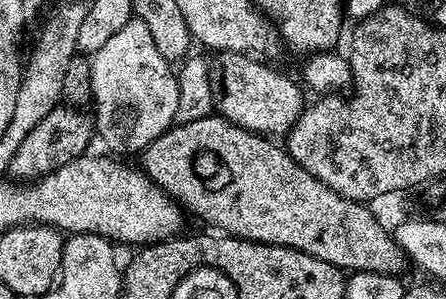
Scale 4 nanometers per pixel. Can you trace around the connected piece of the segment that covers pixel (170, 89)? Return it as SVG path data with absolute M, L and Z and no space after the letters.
M132 16L97 53L92 54L89 66L95 133L109 148L106 150L117 155L140 154L174 124L179 107L177 75L171 62L159 55L159 47L155 47L147 23Z

